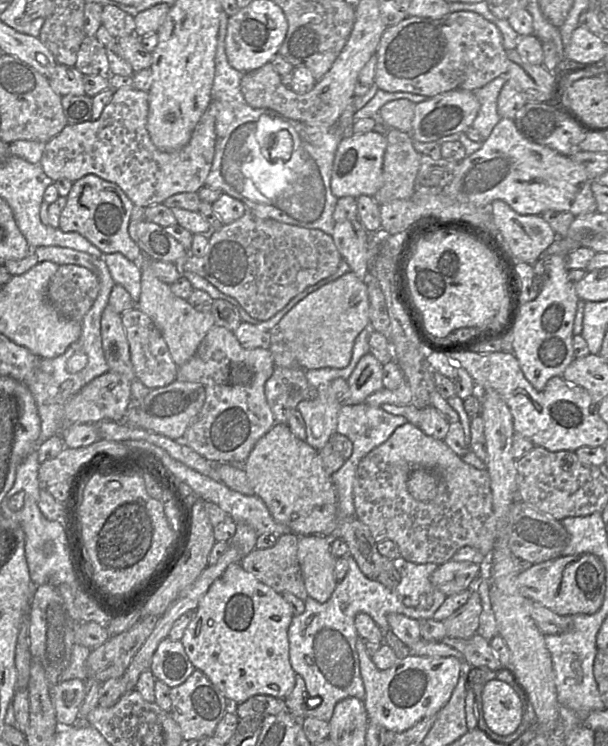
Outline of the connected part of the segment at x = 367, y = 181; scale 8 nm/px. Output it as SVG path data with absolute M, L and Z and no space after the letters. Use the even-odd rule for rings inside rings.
M377 131L366 133L348 133L342 137L335 153L331 172L331 190L337 197L361 195L374 196L382 186L383 162L387 148L385 134Z

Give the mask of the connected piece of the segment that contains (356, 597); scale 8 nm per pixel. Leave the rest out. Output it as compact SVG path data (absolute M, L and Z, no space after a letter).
M349 553L344 558L348 564L348 570L344 578L338 581L335 590L329 600L319 603L308 596L305 603L305 611L292 618L288 628L289 660L296 674L300 675L307 689L307 709L305 717L315 717L329 721L333 715L336 704L347 698L365 698L364 683L360 673L360 663L356 642L359 638L355 627L355 616L358 613L368 614L376 624L384 631L389 631L387 615L390 613L403 614L415 620L433 618L434 613L444 602L446 595L431 595L425 599L429 605L429 612L413 612L407 610L402 597L412 599L412 607L417 608L422 601L421 594L402 595L395 594L395 588L389 589L377 580L365 576L356 561Z

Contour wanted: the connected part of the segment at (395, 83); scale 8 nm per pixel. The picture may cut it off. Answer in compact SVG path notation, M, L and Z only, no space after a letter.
M471 11L451 12L440 19L412 16L387 26L376 56L374 83L379 89L426 97L455 89L474 91L508 69L501 32L495 24Z

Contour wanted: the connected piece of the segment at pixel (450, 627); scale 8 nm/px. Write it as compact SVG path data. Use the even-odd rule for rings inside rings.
M473 592L468 601L443 621L447 637L468 639L477 633L482 612L480 597Z

